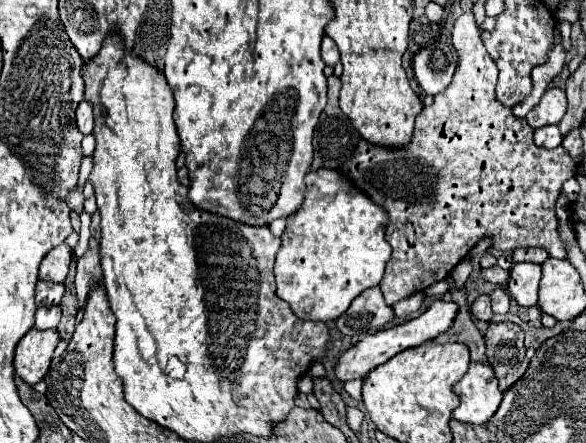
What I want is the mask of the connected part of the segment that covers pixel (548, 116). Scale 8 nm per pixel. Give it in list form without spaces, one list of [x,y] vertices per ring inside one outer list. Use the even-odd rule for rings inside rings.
[[[551,89],[551,91],[545,91],[545,95],[539,101],[539,105],[535,109],[531,109],[525,119],[533,129],[539,129],[543,125],[559,123],[561,117],[565,115],[565,109],[567,109],[565,91]]]

